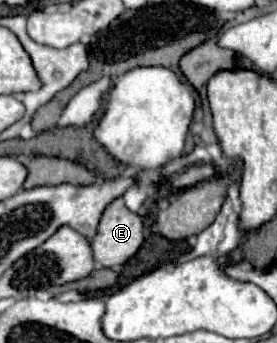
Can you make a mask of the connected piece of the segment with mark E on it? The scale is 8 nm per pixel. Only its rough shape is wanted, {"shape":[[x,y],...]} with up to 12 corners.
{"shape":[[114,199],[92,239],[102,267],[124,265],[144,242],[143,218]]}

